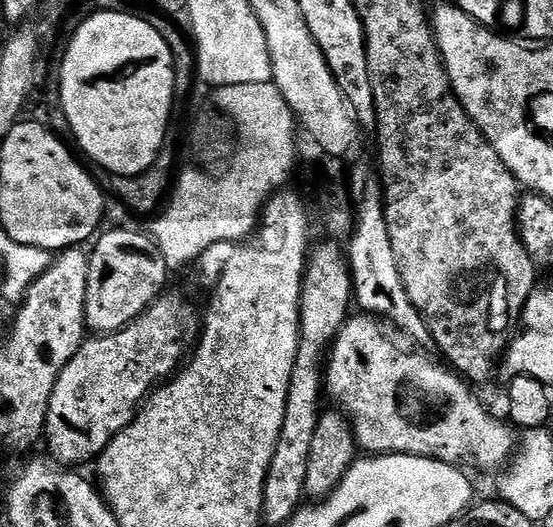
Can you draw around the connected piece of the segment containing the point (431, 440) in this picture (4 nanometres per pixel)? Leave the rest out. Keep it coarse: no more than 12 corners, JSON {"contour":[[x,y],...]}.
{"contour":[[345,319],[323,370],[356,445],[496,471],[482,399]]}

